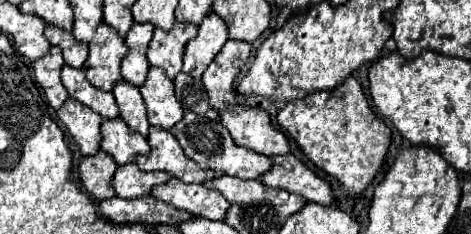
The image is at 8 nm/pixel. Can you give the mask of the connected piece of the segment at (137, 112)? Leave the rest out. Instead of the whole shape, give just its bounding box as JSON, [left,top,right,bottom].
[112,81,150,137]

